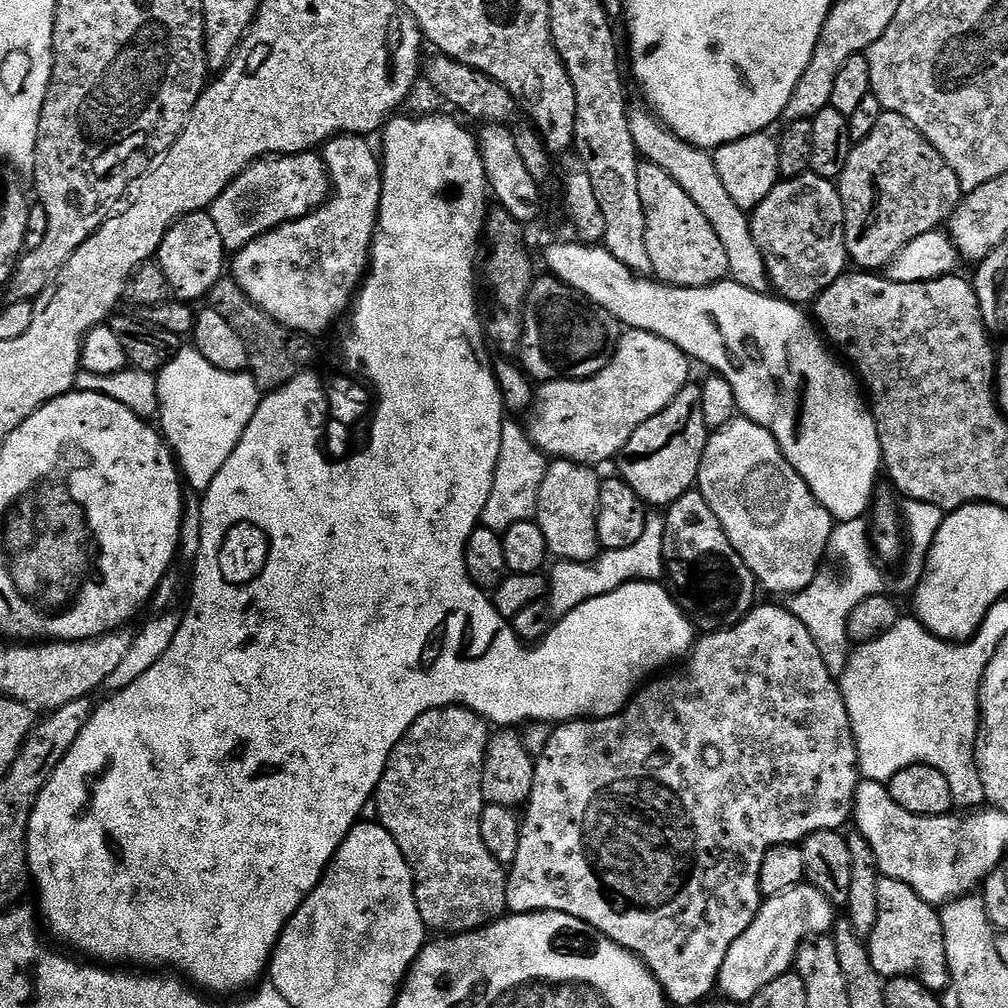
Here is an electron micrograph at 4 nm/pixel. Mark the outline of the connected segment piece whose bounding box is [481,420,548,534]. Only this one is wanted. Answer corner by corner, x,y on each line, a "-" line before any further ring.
512,420
505,421
494,486
491,487
490,497
483,508
481,525
502,534
515,522
533,519
536,515
538,490
547,465
547,457
532,442
525,427

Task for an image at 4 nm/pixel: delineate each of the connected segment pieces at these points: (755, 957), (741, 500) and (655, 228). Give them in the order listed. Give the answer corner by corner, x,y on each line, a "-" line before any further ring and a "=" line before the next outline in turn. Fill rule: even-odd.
807,882
777,896
767,897
761,903
754,922
750,922
746,934
730,946
730,954
726,954
726,962
722,962
719,991
724,991
721,993
737,1005
747,1005
758,990
762,990
762,986
770,986
774,978
790,971
804,940
812,936
827,936
833,931
838,919
835,911
837,909
828,896
=
737,418
715,429
702,454
696,484
722,522
730,546
742,554
763,589
789,596
811,584
825,563
834,518
816,501
810,486
765,428
=
647,162
641,163
638,170
638,194
642,197
642,210
646,210
646,251
650,254
652,272
661,284
673,284
679,288
708,288
718,284
728,276
726,249
714,234
714,226
706,222
706,214
694,206
690,194
662,170
662,166
654,166

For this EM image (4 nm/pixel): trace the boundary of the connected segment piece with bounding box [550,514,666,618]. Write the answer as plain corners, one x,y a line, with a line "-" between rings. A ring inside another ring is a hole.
660,514
649,515
646,522
646,534
634,542
634,546
626,546
613,552
604,550
587,564
573,560
561,560
550,575
550,603
552,613
556,617
570,614
582,602
590,602
590,598
598,598
602,594
610,594
623,584
631,584
633,580
659,581
665,575
664,539
666,538
665,517

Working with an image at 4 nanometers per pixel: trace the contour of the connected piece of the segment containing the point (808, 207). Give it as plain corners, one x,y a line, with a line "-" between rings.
810,170
789,180
781,179
774,190
762,198
760,205
751,209
750,219
754,242
764,249
764,261
771,283
776,283
775,291
783,299
797,306
811,305
837,278
845,275
850,261
846,250
844,207
839,187
833,181
816,176

